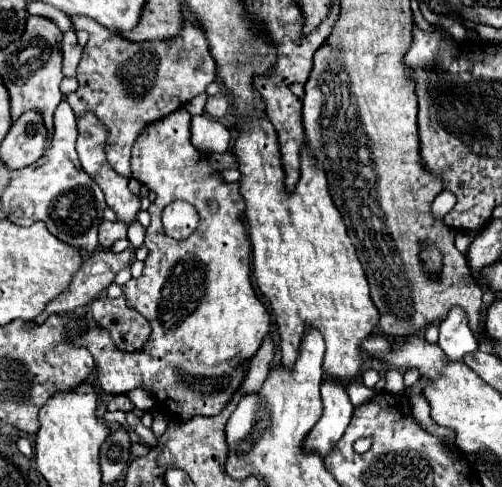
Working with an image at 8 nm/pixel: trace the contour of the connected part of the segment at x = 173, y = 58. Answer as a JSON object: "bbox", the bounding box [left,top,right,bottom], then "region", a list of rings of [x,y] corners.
{"bbox":[67,18,215,176],"region":[[[71,18],[75,28],[89,32],[89,42],[77,70],[79,88],[67,96],[77,118],[93,112],[97,120],[107,128],[109,136],[105,142],[105,154],[113,170],[121,176],[131,176],[129,158],[131,148],[139,134],[153,122],[163,120],[167,114],[179,110],[195,96],[203,94],[215,80],[213,56],[209,42],[197,24],[189,24],[181,40],[159,40],[159,42],[129,42],[121,36],[113,36],[107,28],[93,24],[93,20]]]}

